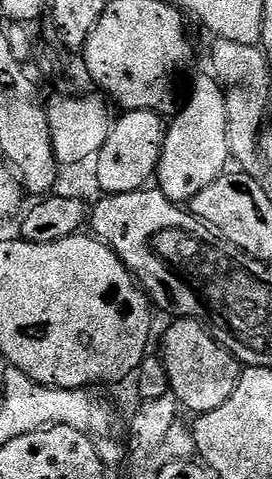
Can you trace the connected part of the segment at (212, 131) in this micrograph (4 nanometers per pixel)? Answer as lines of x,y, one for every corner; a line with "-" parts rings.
208,78
194,81
193,92
190,93
185,108
183,103
180,110
172,116
157,166
156,186
171,202
178,205
188,204
203,189
226,174
231,163
227,145
227,101
216,78

